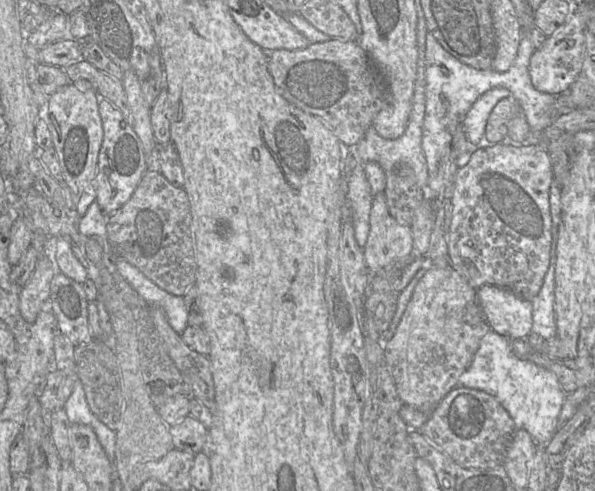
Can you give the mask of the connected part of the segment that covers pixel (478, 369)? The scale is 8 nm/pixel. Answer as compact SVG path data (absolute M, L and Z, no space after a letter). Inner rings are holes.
M490 329L482 338L469 367L457 386L484 391L505 408L518 429L526 430L539 446L545 446L558 429L566 394L552 371L531 361L518 358L511 348L511 340Z

